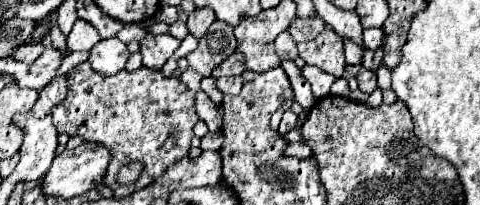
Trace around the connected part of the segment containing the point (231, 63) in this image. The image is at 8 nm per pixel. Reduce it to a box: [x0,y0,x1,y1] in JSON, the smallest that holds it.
[213,52,245,78]

